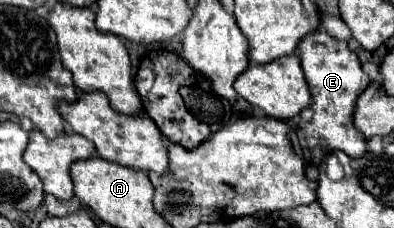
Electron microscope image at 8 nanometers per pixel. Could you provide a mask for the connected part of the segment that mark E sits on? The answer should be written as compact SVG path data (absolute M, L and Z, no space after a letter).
M312 32L300 44L300 64L310 84L312 102L302 110L298 122L298 138L304 150L306 164L312 168L320 168L322 160L336 150L346 152L350 158L360 158L368 152L366 138L358 134L354 126L354 102L370 84L370 78L364 74L358 56L348 48L344 40L332 38L326 32Z

